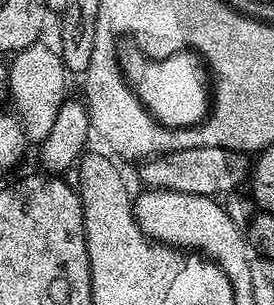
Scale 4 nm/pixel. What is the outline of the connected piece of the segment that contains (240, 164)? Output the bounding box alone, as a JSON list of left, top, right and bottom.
[139,146,250,198]

